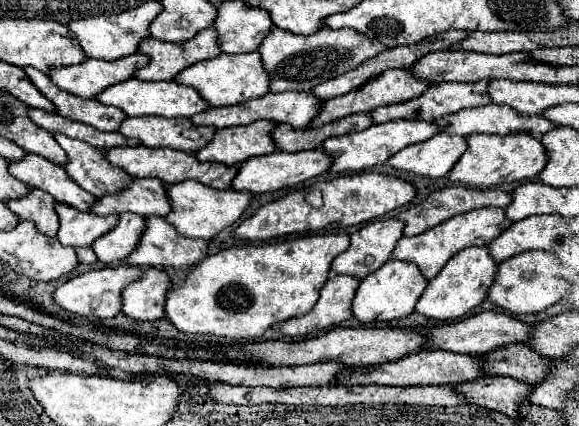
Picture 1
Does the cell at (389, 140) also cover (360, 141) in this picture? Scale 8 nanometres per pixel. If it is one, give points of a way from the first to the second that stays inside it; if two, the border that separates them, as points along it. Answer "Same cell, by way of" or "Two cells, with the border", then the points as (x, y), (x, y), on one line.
Same cell, by way of (375, 140)

